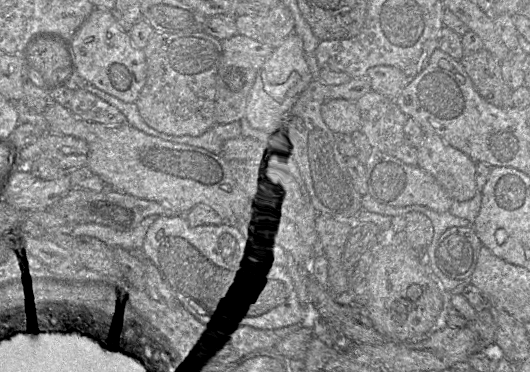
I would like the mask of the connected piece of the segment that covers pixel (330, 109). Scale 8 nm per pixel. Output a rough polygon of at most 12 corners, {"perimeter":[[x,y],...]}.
{"perimeter":[[329,100],[321,116],[334,134],[361,130],[356,102]]}

